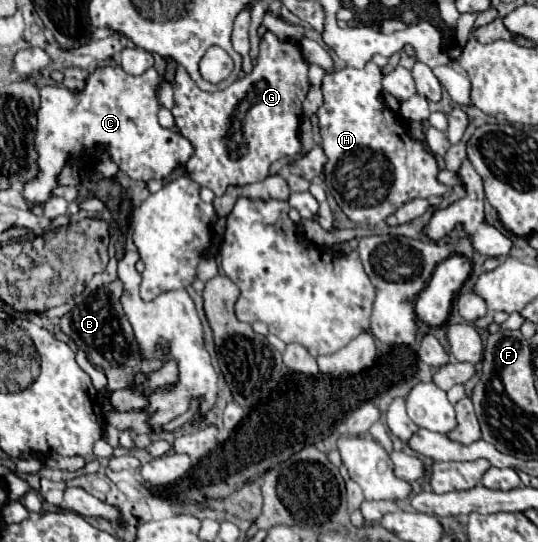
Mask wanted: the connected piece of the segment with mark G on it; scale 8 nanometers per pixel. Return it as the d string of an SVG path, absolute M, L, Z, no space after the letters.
M267 32L259 46L259 56L251 74L233 82L221 92L203 92L189 78L185 68L177 68L175 74L175 126L177 130L193 144L195 152L187 162L187 174L199 184L207 186L221 196L229 184L249 184L267 178L269 168L275 160L285 156L295 156L301 150L299 142L299 116L301 104L309 92L307 62L301 56L301 50L295 42L279 42L271 32Z

